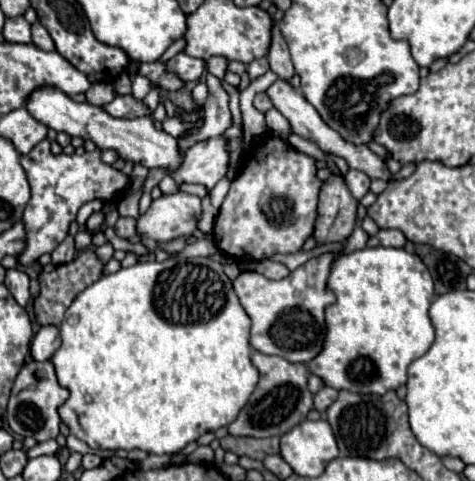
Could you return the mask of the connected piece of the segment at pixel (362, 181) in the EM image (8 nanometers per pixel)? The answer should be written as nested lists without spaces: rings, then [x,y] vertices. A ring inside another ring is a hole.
[[[349,168],[349,172],[345,174],[345,182],[347,182],[355,200],[361,200],[369,192],[369,176],[365,172]]]

